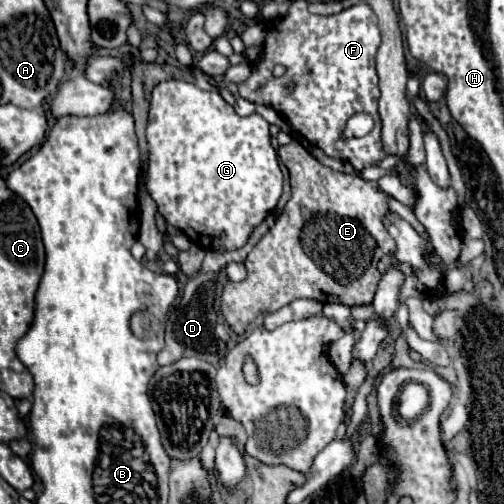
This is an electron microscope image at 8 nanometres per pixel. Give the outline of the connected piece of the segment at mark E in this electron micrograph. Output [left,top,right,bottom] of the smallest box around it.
[222,142,396,334]

